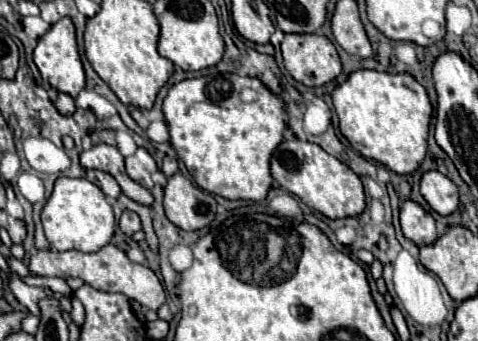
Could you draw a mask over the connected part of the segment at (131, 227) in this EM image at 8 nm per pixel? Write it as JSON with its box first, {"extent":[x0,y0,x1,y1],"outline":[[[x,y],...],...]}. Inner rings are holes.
{"extent":[118,211,140,237],"outline":[[[124,211],[118,225],[128,237],[132,237],[136,231],[140,231],[140,217],[136,213],[132,213],[132,211]]]}

